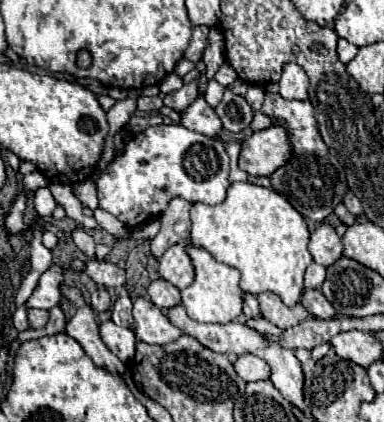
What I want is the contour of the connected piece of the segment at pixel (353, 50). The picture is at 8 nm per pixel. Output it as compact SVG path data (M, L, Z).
M339 39L339 47L337 47L337 53L339 53L339 59L341 59L341 63L349 63L349 61L353 61L353 57L357 55L357 47L353 45L353 43L349 43L349 41L345 41L345 39Z

